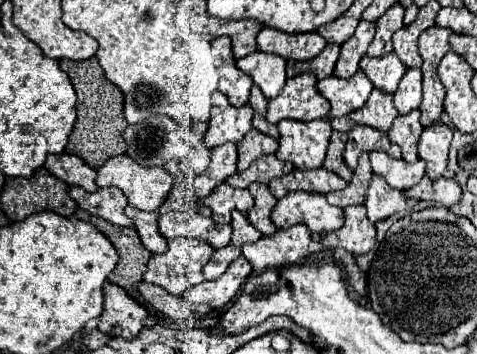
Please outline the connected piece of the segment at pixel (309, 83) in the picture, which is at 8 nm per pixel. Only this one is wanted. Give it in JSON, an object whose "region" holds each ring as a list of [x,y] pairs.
{"region":[[[302,74],[286,80],[282,92],[268,102],[266,120],[270,124],[278,124],[284,118],[290,120],[316,120],[328,118],[330,102],[318,94],[314,74]]]}

